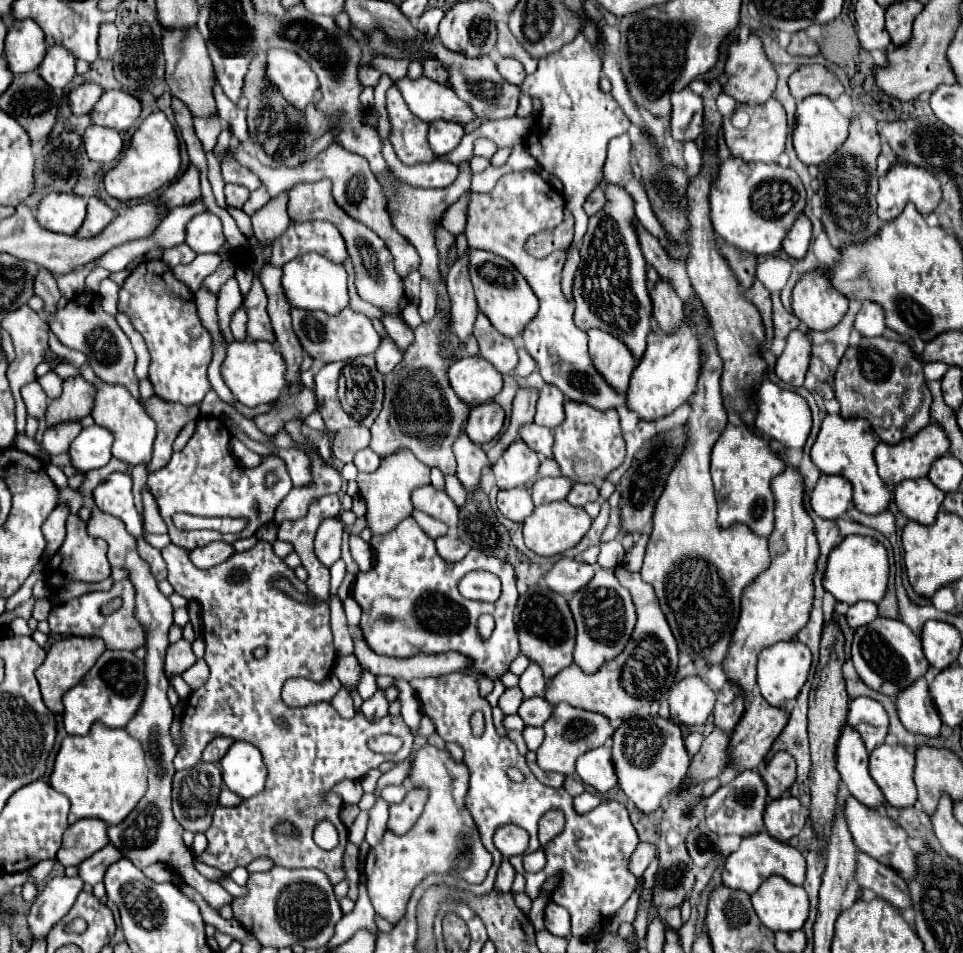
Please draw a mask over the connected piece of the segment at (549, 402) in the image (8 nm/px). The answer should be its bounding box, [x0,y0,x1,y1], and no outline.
[534,385,564,429]

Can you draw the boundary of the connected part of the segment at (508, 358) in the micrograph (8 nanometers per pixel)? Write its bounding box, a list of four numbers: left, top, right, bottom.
[474,313,518,375]

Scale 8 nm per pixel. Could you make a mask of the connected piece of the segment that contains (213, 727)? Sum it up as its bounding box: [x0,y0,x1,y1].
[162,541,412,885]

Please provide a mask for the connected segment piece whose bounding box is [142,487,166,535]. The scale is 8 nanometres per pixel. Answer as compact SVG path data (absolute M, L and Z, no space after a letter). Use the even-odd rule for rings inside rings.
M144 487L142 489L142 499L144 499L144 513L142 513L142 519L144 519L144 531L146 533L166 533L166 525L156 509L156 501L154 497L148 493L148 489Z

